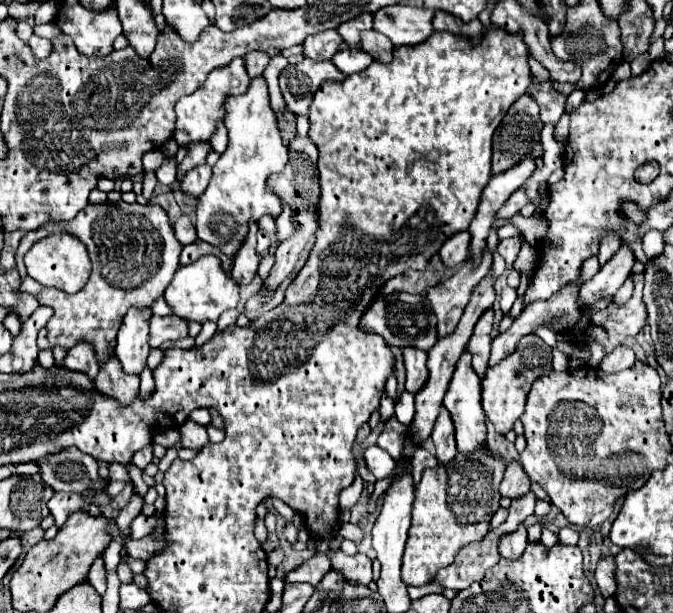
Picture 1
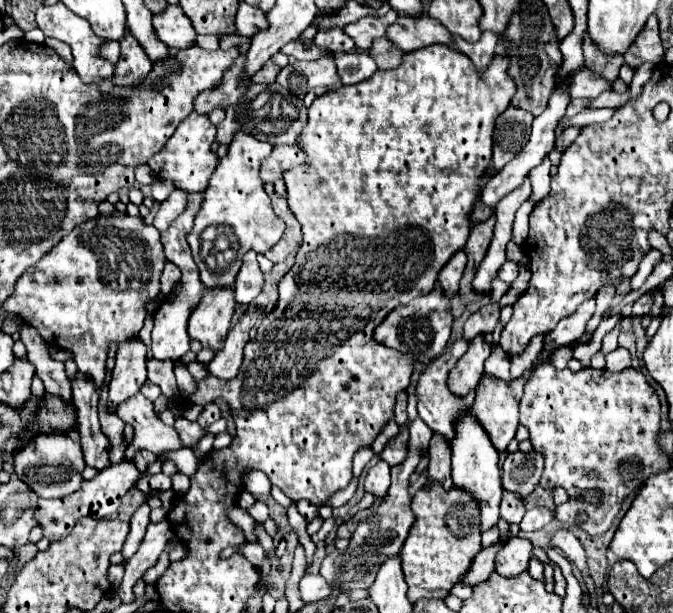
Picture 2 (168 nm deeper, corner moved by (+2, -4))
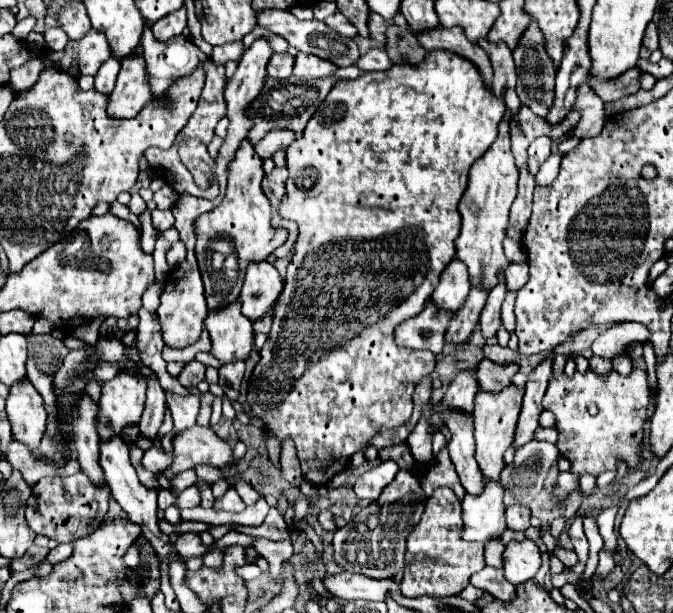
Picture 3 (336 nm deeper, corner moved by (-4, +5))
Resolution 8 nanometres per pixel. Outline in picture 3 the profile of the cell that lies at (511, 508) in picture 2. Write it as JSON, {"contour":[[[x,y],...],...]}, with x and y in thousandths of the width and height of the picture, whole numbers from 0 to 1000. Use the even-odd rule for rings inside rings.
{"contour":[[[758,824],[752,830],[752,853],[758,863],[779,866],[788,860],[788,830],[782,824]]]}

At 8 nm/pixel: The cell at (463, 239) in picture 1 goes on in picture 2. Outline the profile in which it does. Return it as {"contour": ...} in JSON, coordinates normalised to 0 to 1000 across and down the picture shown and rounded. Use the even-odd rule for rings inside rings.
{"contour":[[[684,408],[657,437],[657,444],[651,450],[651,463],[654,463],[657,476],[663,476],[663,483],[672,483],[675,476],[681,476],[681,460],[686,454],[689,434],[692,434],[692,414]]]}

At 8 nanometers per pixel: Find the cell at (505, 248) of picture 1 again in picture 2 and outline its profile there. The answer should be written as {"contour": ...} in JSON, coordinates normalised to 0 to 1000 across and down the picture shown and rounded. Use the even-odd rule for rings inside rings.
{"contour":[[[749,427],[746,437],[740,440],[740,454],[752,463],[761,463],[770,450],[770,431],[767,427]]]}

